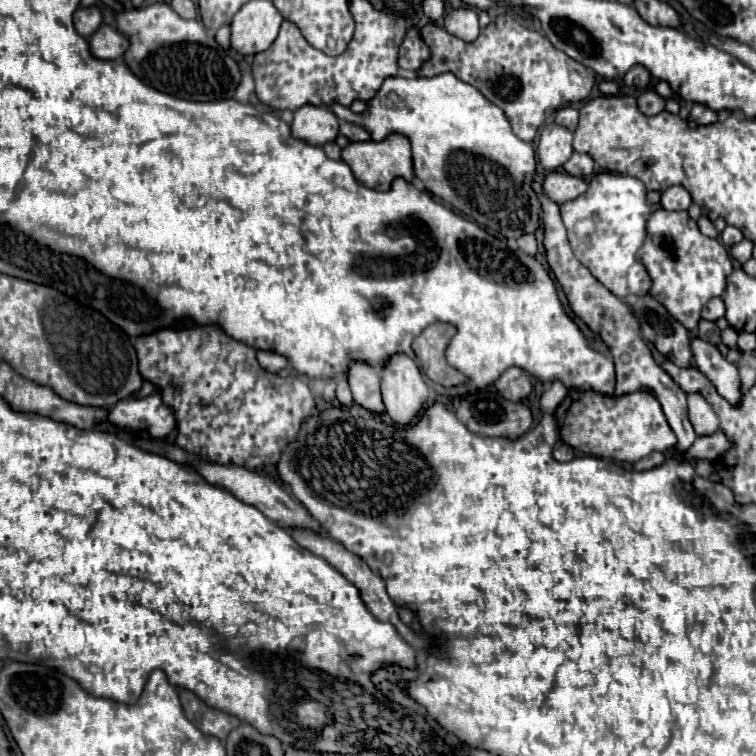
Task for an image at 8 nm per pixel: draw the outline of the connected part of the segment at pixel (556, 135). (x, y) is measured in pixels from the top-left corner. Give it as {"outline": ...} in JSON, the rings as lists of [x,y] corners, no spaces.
{"outline":[[[547,124],[541,130],[541,140],[537,146],[537,156],[539,162],[545,170],[557,170],[561,168],[569,156],[573,154],[573,132],[569,132],[567,128],[559,126],[559,124]]]}

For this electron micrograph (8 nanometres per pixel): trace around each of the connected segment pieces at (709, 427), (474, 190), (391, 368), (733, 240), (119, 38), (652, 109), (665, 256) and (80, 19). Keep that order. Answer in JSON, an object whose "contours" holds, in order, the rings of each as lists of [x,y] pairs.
{"contours":[[[[689,394],[689,420],[697,432],[697,436],[713,434],[719,430],[719,420],[713,412],[713,408],[705,402],[699,394]]],[[[451,72],[433,78],[387,78],[375,98],[369,100],[363,114],[353,114],[349,108],[337,102],[329,104],[329,108],[339,120],[367,128],[375,142],[383,140],[389,132],[407,136],[411,142],[415,176],[433,196],[449,202],[453,208],[461,210],[461,214],[471,216],[471,220],[475,220],[479,226],[495,230],[505,238],[535,234],[535,230],[541,226],[541,202],[531,188],[537,166],[533,146],[513,134],[511,124],[499,106],[491,104],[481,92],[477,92],[471,84],[461,82]]],[[[405,354],[391,356],[383,366],[381,394],[387,414],[401,426],[411,424],[429,400],[429,388],[421,376],[421,370]]],[[[725,226],[725,230],[721,232],[721,242],[723,242],[725,246],[733,246],[733,244],[737,244],[737,242],[741,242],[741,240],[743,240],[743,234],[741,234],[741,230],[735,228],[735,226]]],[[[103,24],[91,38],[89,38],[91,54],[101,60],[117,60],[127,52],[129,40],[115,28]]],[[[645,90],[637,96],[637,106],[645,116],[655,116],[665,110],[665,100],[655,90]]],[[[663,208],[651,212],[647,220],[645,242],[637,252],[637,260],[647,268],[653,288],[649,290],[667,312],[687,330],[695,330],[701,318],[701,308],[713,296],[723,296],[727,276],[733,272],[731,258],[723,244],[699,232],[697,222],[687,212],[667,212]]],[[[79,8],[73,16],[73,22],[75,22],[75,28],[81,36],[89,38],[103,22],[103,14],[99,8]]]]}

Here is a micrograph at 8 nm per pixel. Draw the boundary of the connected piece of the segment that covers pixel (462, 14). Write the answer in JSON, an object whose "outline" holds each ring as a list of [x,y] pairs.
{"outline":[[[459,8],[445,16],[445,30],[463,42],[473,42],[479,36],[479,20],[473,10]]]}

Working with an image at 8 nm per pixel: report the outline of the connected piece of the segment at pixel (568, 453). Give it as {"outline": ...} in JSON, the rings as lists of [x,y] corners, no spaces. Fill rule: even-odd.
{"outline":[[[559,444],[559,446],[555,446],[555,450],[553,450],[553,458],[559,460],[559,462],[573,460],[573,458],[575,458],[575,450],[573,450],[571,446],[567,446],[567,444]]]}

